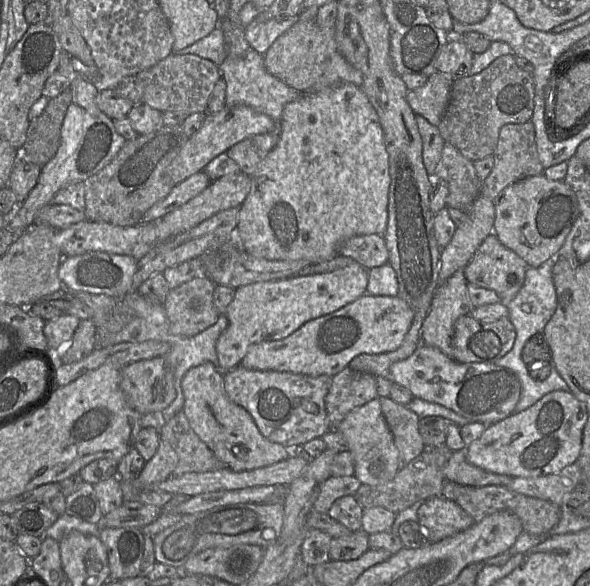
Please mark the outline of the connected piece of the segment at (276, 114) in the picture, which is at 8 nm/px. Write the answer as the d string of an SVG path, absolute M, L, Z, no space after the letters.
M252 47L242 56L227 56L219 66L219 71L226 82L226 106L250 106L270 116L279 129L285 105L303 95L301 91L270 74L265 68L264 55L259 54Z

